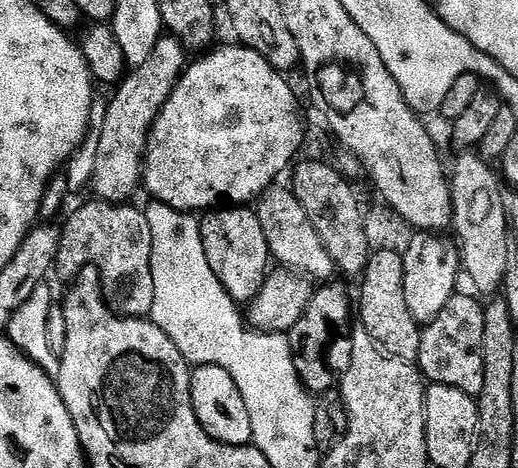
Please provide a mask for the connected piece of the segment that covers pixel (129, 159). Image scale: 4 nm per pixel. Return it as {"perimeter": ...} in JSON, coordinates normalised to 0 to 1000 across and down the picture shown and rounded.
{"perimeter":[[[315,75],[299,94],[292,115],[284,118],[266,139],[266,150],[251,156],[230,177],[220,209],[210,216],[201,271],[189,291],[189,335],[181,344],[178,402],[195,425],[228,432],[239,425],[264,395],[270,397],[278,372],[280,335],[288,323],[288,303],[295,274],[305,259],[309,237],[319,226],[330,199],[342,184],[346,167],[357,156],[367,120],[361,120],[353,94],[336,77]]]}

